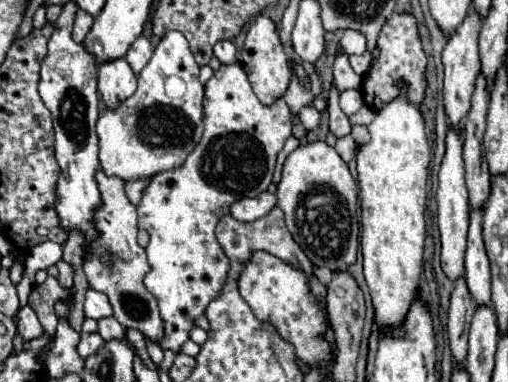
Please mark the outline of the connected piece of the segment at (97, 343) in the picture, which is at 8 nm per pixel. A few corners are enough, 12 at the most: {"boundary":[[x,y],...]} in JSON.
{"boundary":[[99,333],[81,335],[79,355],[85,359],[105,345]]}

